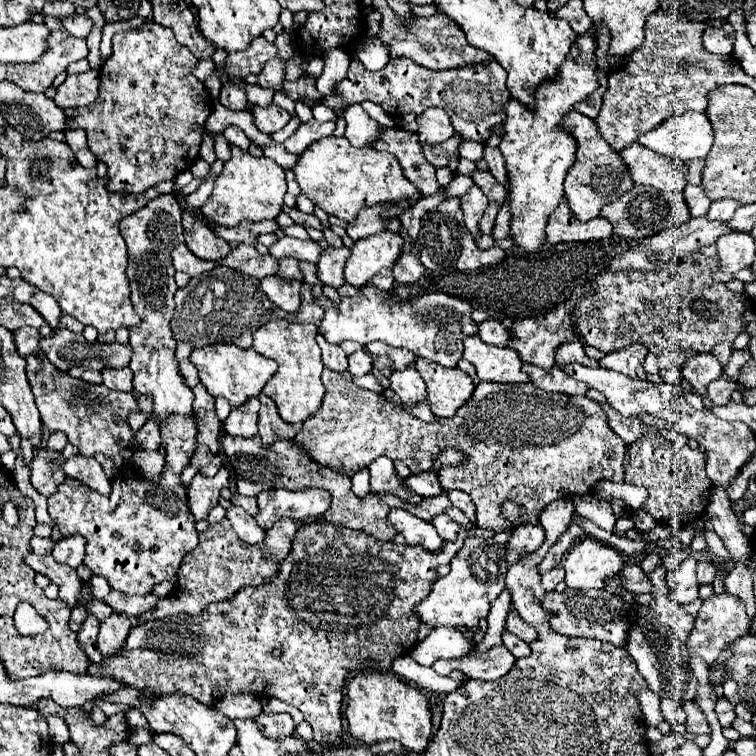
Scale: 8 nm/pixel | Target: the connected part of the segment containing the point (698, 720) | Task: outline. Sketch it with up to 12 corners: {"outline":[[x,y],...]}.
{"outline":[[685,702],[687,732],[709,734],[709,724],[697,702]]}

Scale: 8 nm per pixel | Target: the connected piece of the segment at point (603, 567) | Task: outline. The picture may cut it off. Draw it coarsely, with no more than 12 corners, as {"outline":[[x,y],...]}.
{"outline":[[593,538],[563,560],[567,588],[601,590],[623,568],[615,548]]}

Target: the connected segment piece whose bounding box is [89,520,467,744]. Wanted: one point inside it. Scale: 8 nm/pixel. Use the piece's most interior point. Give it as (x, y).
(352, 598)

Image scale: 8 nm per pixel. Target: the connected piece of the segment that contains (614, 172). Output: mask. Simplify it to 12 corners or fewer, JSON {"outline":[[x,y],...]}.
{"outline":[[571,110],[577,142],[565,180],[577,220],[597,218],[633,186],[595,120]]}

